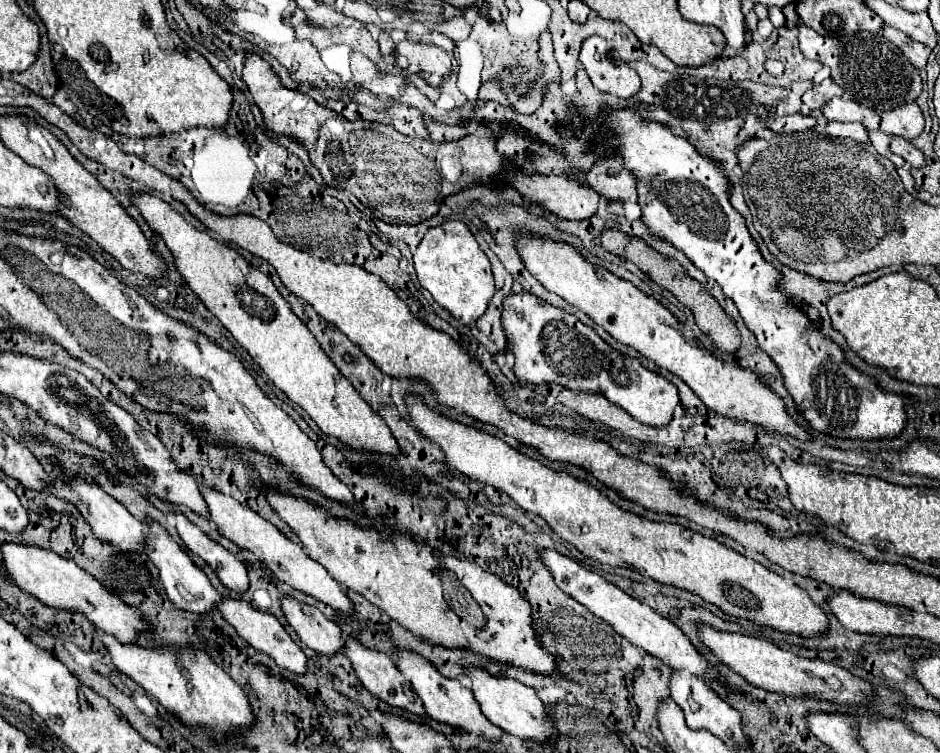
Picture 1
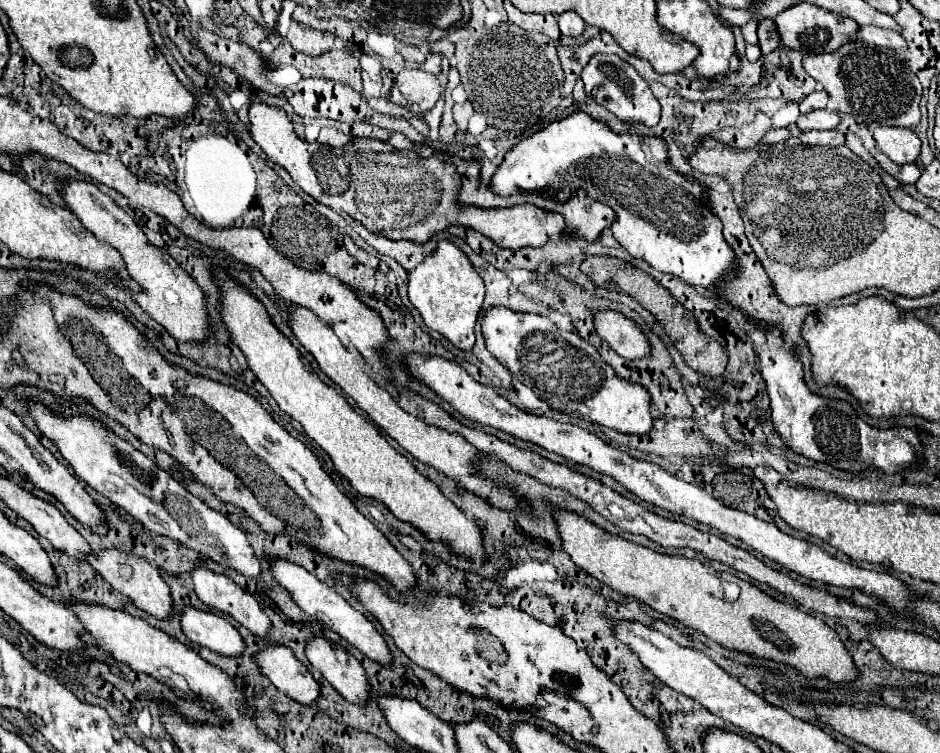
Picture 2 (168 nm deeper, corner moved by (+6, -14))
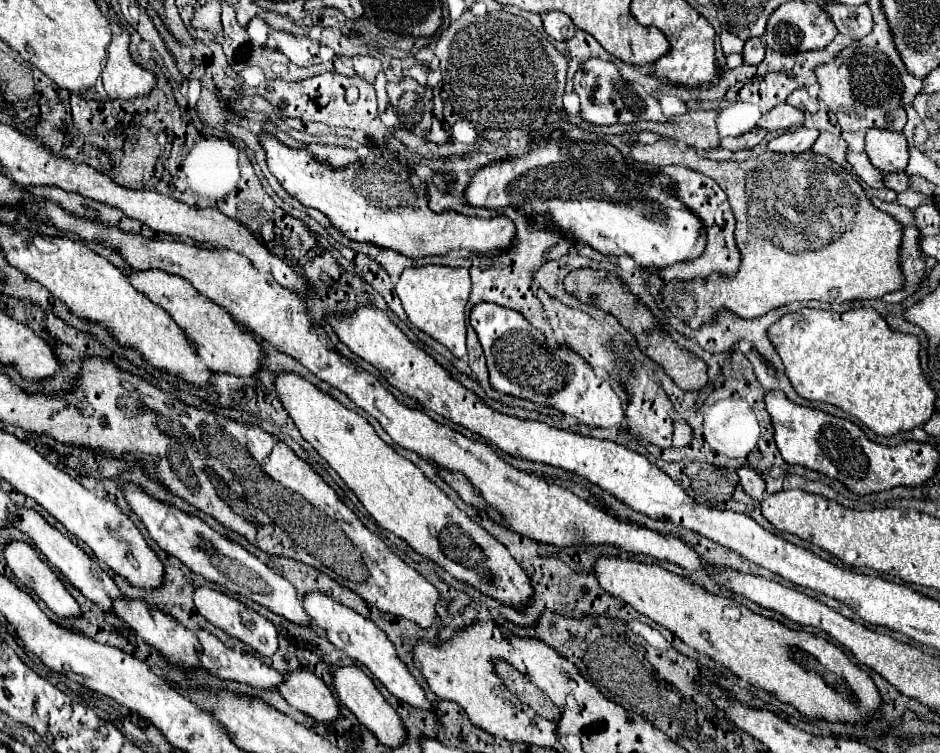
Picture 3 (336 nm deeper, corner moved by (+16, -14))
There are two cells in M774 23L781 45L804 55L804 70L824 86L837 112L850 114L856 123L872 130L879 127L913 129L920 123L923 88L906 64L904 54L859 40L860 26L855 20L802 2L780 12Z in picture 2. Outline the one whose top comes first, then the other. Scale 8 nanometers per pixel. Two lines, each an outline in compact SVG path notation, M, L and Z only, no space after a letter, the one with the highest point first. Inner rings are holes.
M808 2L798 3L786 8L774 18L780 34L781 45L796 50L802 55L835 52L850 42L855 42L859 36L859 24L851 18L838 16L833 12L813 6Z
M856 39L835 52L805 55L802 64L806 73L824 86L832 106L836 104L835 110L850 114L856 123L872 130L879 127L913 129L920 123L923 88L906 64L903 53Z

